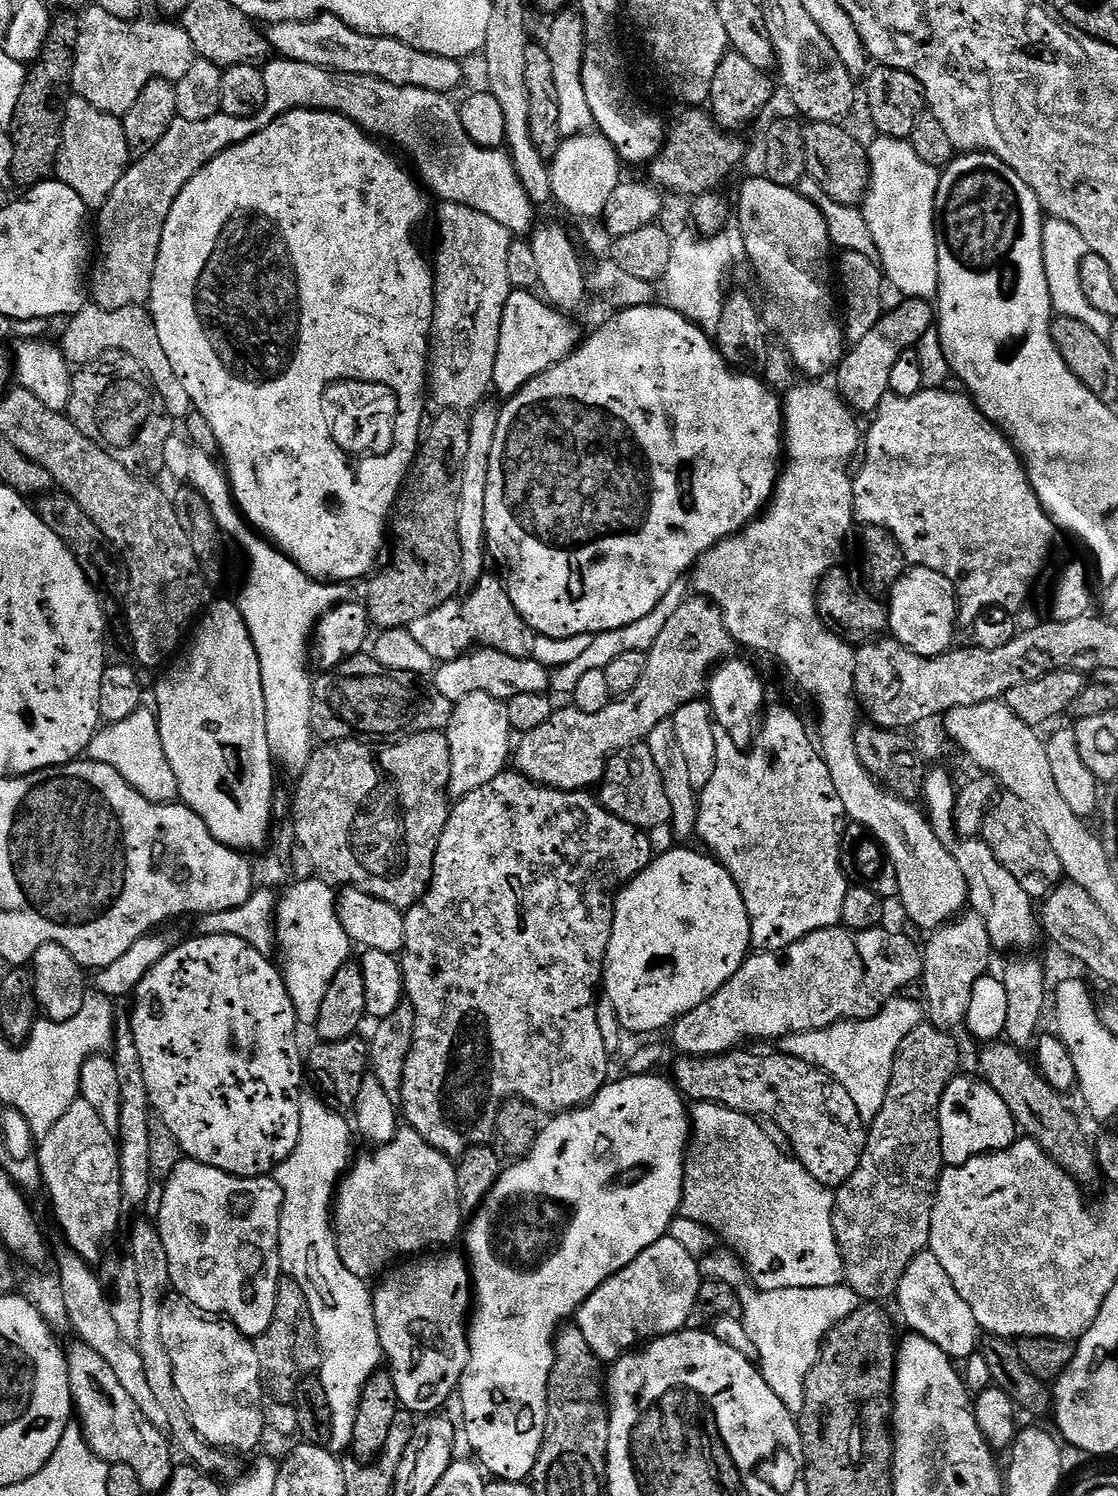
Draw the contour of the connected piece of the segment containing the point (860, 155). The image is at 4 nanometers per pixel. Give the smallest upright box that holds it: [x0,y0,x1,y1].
[804,122,872,205]

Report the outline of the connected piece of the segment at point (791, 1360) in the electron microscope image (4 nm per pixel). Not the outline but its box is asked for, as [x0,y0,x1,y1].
[737,1283,861,1414]

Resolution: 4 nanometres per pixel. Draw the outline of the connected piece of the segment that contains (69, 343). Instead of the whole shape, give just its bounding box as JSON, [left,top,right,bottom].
[62,306,193,418]

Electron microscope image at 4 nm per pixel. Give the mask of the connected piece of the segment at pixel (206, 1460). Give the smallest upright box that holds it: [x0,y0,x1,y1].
[130,1219,242,1478]

